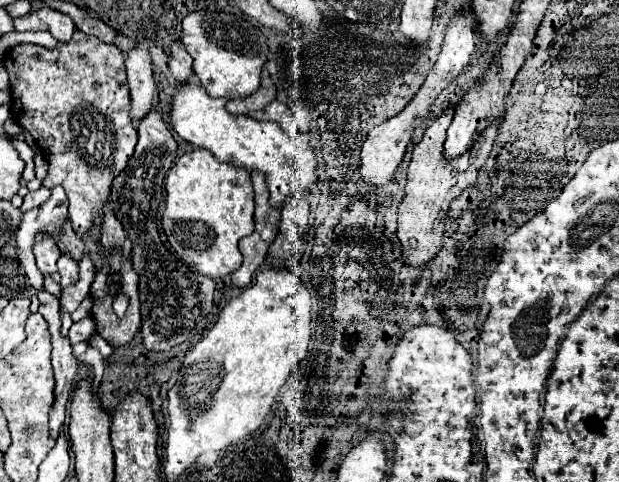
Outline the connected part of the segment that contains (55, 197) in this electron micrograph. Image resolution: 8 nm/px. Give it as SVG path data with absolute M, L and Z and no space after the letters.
M62 187L52 189L52 197L46 203L24 213L24 219L16 237L16 251L34 289L42 289L42 283L44 283L44 277L40 277L40 269L36 267L36 261L32 255L36 235L48 233L52 237L58 237L66 221L68 221L68 199Z

